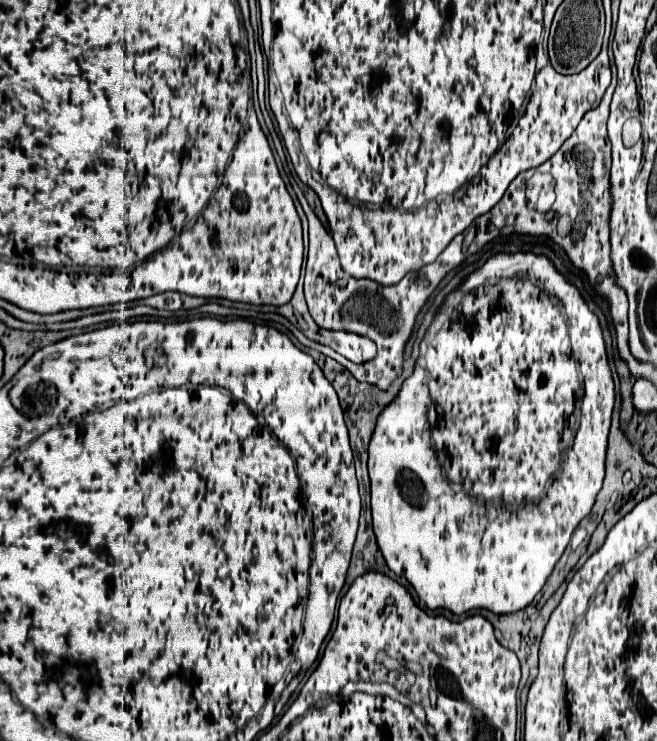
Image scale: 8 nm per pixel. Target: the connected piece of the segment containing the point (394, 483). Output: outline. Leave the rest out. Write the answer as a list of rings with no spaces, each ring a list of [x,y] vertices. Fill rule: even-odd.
[[[529,252],[527,254],[499,253],[491,256],[482,267],[474,271],[459,286],[459,290],[448,294],[424,337],[435,337],[429,344],[429,350],[427,350],[427,343],[420,346],[419,358],[423,359],[424,352],[427,351],[425,356],[427,370],[421,360],[416,363],[415,372],[411,374],[411,378],[403,382],[399,396],[385,408],[385,412],[381,412],[375,434],[369,444],[371,510],[373,510],[373,530],[377,536],[377,544],[383,552],[383,558],[387,560],[387,566],[398,576],[402,576],[403,573],[407,582],[415,588],[417,596],[431,610],[447,608],[453,614],[465,614],[467,610],[477,610],[477,608],[485,608],[495,614],[511,614],[511,612],[523,610],[527,604],[533,602],[535,594],[543,588],[545,580],[553,572],[553,566],[557,564],[563,550],[567,548],[573,530],[591,512],[595,496],[603,484],[605,450],[607,450],[607,436],[609,436],[611,414],[615,404],[615,390],[613,390],[613,380],[611,380],[611,372],[609,372],[609,364],[603,348],[603,334],[601,334],[599,320],[587,308],[579,290],[573,284],[569,284],[545,256],[535,256]],[[429,404],[431,404],[431,426],[427,420]],[[575,416],[579,416],[577,426],[575,426]]]

